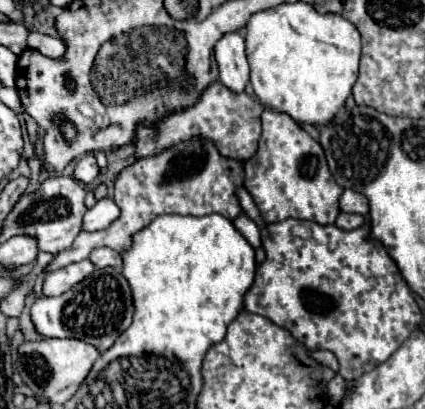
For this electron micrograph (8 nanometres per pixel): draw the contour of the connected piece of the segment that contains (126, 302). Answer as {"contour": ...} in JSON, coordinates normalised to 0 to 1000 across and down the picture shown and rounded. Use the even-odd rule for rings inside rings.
{"contour":[[[240,655],[221,660],[207,680],[184,689],[179,709],[160,709],[132,729],[89,729],[75,743],[71,763],[75,787],[99,826],[188,826],[216,841],[231,861],[249,861],[273,836],[273,826],[311,792],[315,743],[306,699],[287,675],[287,660]]]}

